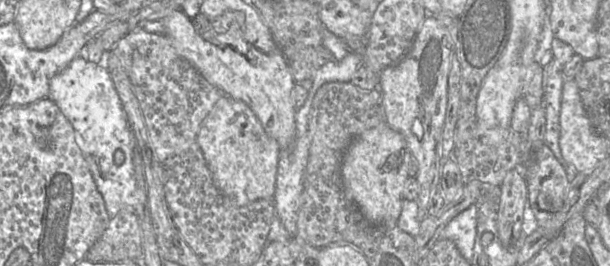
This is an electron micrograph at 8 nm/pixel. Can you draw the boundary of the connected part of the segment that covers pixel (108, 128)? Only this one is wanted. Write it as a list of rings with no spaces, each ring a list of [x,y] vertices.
[[[77,55],[63,71],[51,79],[48,98],[55,102],[72,125],[77,144],[104,200],[109,220],[124,209],[142,216],[145,194],[143,188],[138,185],[133,163],[136,139],[129,127],[121,100],[107,68],[88,61],[84,56]]]

